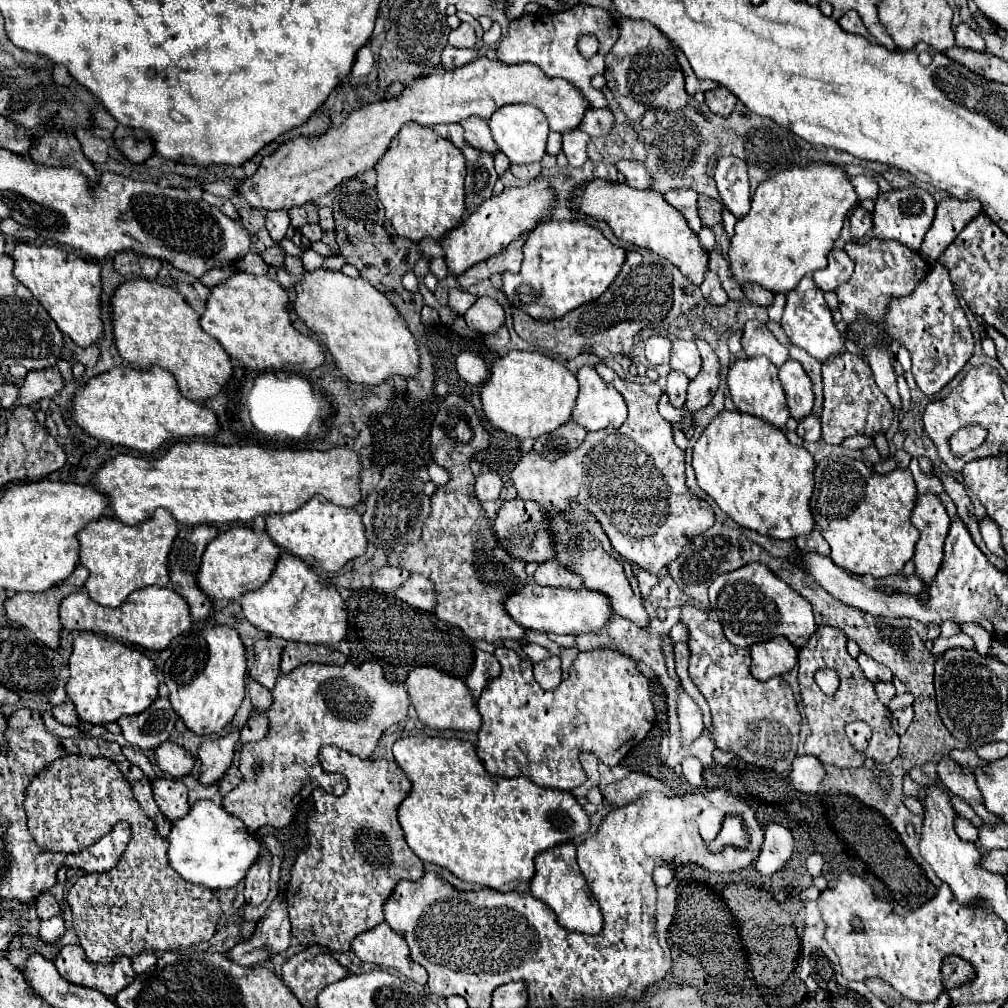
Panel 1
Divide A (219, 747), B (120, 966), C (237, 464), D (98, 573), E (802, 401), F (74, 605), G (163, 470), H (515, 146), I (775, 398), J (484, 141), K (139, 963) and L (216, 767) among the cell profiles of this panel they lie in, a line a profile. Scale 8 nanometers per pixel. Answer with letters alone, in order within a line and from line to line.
A L
B
C G
D
E
F
H
I
J
K

